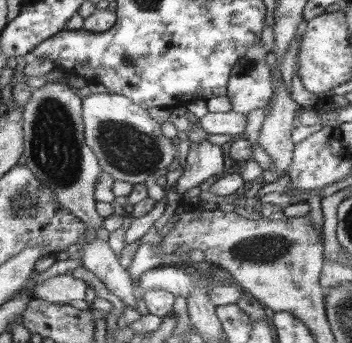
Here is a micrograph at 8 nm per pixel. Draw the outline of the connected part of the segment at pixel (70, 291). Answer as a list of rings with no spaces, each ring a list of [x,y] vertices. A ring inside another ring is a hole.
[[[65,274],[53,276],[41,284],[36,284],[32,288],[32,294],[37,299],[57,304],[68,304],[72,300],[85,300],[85,290],[87,284],[83,280],[78,280],[72,275]]]

